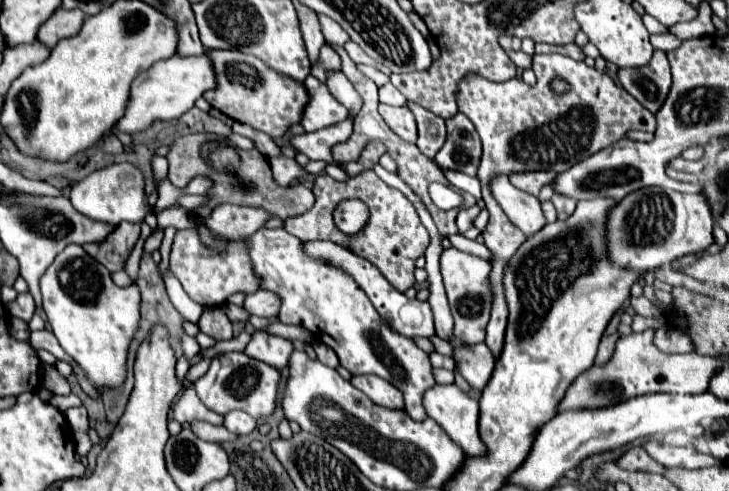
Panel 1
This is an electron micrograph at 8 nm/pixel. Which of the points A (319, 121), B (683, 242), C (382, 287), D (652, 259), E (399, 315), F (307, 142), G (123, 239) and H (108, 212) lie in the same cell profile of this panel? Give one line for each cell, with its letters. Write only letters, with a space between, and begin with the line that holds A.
A
B D
C E
F
G
H

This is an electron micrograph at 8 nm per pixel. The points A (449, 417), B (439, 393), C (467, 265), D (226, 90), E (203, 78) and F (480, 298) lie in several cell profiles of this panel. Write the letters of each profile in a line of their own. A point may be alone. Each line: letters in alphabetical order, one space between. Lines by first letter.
A B
C F
D
E

